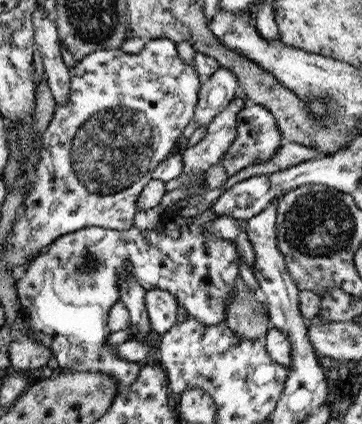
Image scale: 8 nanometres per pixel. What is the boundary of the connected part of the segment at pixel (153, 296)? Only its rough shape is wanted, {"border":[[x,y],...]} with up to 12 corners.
{"border":[[153,288],[145,294],[148,319],[163,335],[176,323],[176,297]]}

